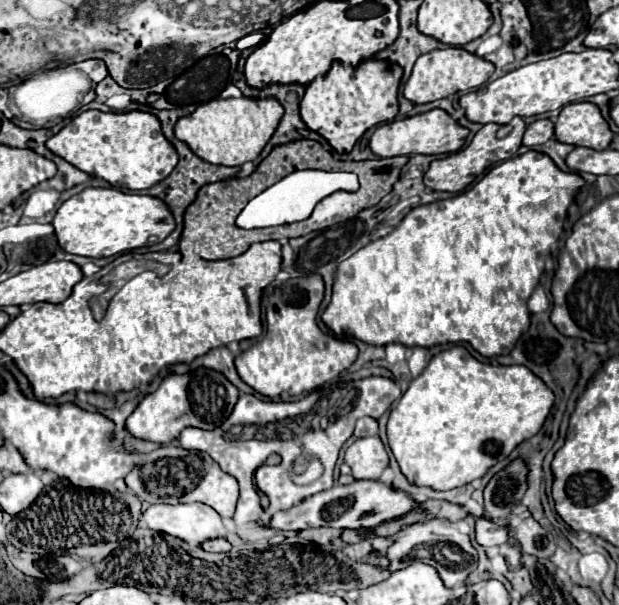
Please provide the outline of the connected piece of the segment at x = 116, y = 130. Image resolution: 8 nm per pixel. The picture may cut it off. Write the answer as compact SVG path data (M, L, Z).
M86 110L74 116L46 142L48 150L62 156L78 170L104 178L118 190L146 190L164 180L178 164L174 146L164 138L160 120L150 112L100 112Z

